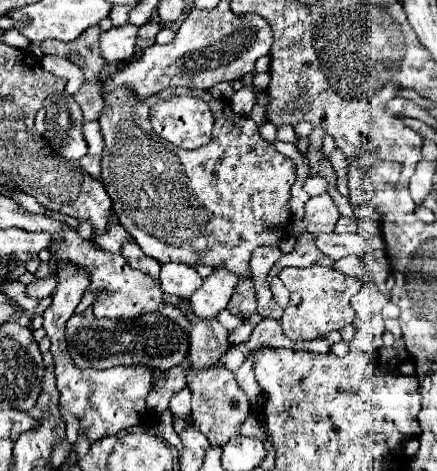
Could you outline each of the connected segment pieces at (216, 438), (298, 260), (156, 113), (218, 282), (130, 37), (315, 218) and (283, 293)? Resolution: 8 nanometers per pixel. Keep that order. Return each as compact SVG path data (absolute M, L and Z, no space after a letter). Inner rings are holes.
M208 368L192 374L188 370L188 387L192 391L192 424L208 438L210 446L224 446L230 438L240 434L240 426L250 416L250 402L236 384L234 372L226 368Z
M302 234L298 238L299 249L289 254L283 254L274 264L278 273L285 267L294 266L299 268L310 267L318 262L324 255L314 244L312 234Z
M170 98L150 108L154 132L182 148L200 148L210 142L214 118L210 106L200 98Z
M226 268L214 270L208 278L204 278L204 284L200 286L200 290L196 290L190 298L190 306L194 314L204 320L216 318L222 310L226 310L236 282L238 278Z
M124 24L100 34L100 54L106 62L124 62L134 56L138 26Z
M322 194L322 196L314 196L306 202L306 214L304 214L304 224L306 230L312 234L318 232L334 232L334 224L338 222L340 212L334 204L334 200L330 198L330 194Z
M276 276L274 280L272 280L272 284L270 288L274 297L276 298L276 301L278 301L279 303L282 303L281 305L282 309L285 309L290 300L290 293L283 285L282 281L278 278L278 276Z

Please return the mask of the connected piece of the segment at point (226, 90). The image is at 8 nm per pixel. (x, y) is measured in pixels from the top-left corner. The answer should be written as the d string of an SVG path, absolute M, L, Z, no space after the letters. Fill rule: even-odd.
M221 82L208 90L214 98L230 100L235 93L230 82Z

